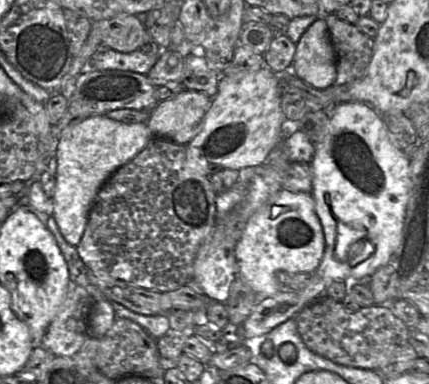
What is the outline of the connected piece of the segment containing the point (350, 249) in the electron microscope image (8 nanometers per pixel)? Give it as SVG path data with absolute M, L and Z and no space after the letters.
M358 101L335 105L323 136L315 143L315 152L310 164L312 196L325 239L322 260L310 282L302 290L280 291L257 303L252 313L242 323L244 340L264 335L290 318L294 318L306 306L327 296L326 290L334 280L371 278L387 263L401 243L410 198L410 162L404 151L396 146L396 139L387 130L379 111L371 105Z

